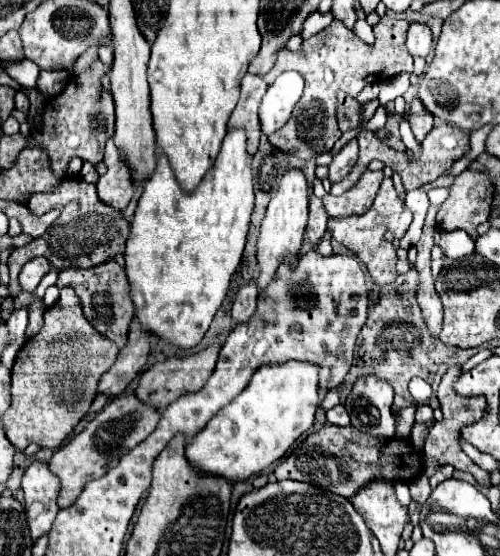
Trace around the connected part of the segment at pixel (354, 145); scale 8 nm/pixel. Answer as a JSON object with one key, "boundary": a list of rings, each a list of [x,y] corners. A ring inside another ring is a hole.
{"boundary":[[[350,139],[332,159],[330,163],[330,181],[336,183],[336,181],[342,181],[350,171],[352,167],[356,165],[356,159],[358,159],[358,141],[356,139]]]}

